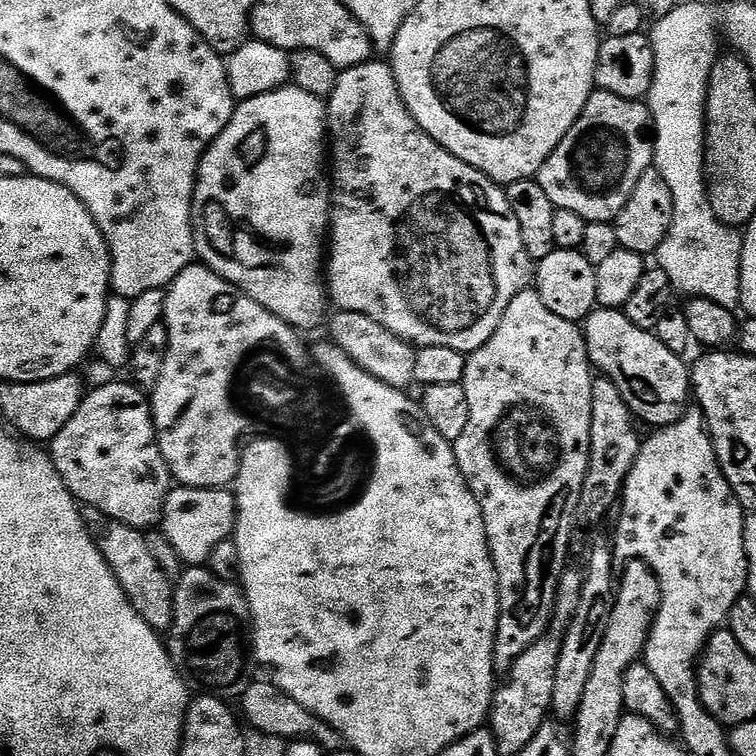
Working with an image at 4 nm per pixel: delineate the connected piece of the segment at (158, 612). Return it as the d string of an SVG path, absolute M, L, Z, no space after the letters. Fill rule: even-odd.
M97 508L83 509L84 525L102 558L110 566L116 581L122 586L126 598L138 610L138 614L158 634L164 634L171 629L174 618L173 581L158 566L154 554L150 554L150 546L146 546L146 535L139 528L131 528Z

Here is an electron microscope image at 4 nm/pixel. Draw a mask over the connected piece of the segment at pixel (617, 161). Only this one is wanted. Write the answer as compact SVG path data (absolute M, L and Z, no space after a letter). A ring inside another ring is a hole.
M595 91L586 102L586 110L570 126L566 138L558 142L554 154L546 158L540 168L538 179L542 190L550 197L550 202L562 210L574 210L584 220L615 221L616 216L626 206L626 198L630 198L630 190L638 183L638 178L648 168L653 167L652 149L654 147L654 125L652 111L647 103L639 100L618 98L618 94Z

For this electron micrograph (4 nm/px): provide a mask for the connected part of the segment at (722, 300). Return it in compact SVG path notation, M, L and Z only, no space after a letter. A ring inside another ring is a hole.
M708 193L704 204L692 204L692 212L688 212L688 204L684 204L684 216L673 213L671 222L676 224L676 252L661 252L656 256L657 267L666 270L677 293L690 298L704 297L735 311L741 296L741 250L744 247L741 233L717 218Z

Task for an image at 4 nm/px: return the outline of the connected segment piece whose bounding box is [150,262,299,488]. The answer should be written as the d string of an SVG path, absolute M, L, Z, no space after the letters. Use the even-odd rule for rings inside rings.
M203 262L189 264L186 270L182 270L182 274L172 280L166 291L168 297L162 323L168 328L168 349L161 377L150 392L156 442L177 485L186 488L228 488L236 483L242 455L238 418L232 408L228 408L228 376L232 376L232 367L236 366L245 349L251 348L257 340L273 338L290 346L297 340L299 333L282 322L282 318L270 314L266 306L258 306L254 298L238 290L229 280L222 279Z

